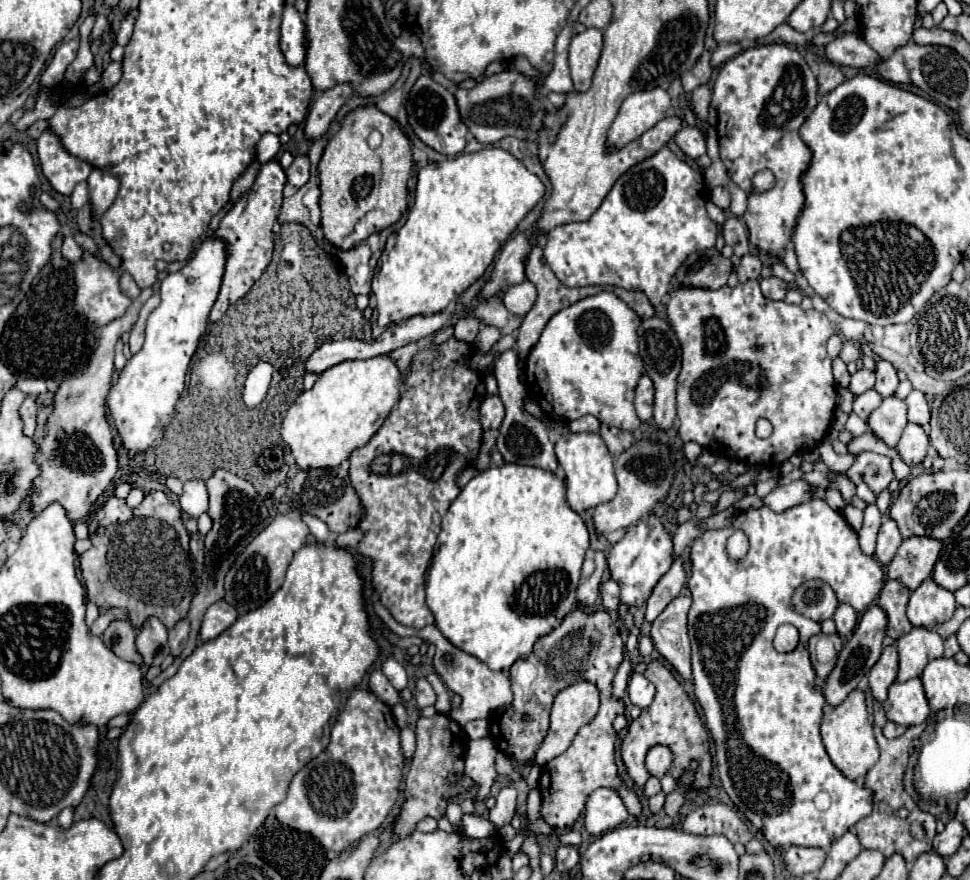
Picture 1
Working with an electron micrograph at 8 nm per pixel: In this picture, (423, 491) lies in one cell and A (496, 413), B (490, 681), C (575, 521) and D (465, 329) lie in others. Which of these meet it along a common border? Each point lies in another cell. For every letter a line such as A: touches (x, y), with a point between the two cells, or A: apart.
A: touches (478, 414)
B: touches (395, 619)
C: touches (432, 557)
D: touches (461, 340)

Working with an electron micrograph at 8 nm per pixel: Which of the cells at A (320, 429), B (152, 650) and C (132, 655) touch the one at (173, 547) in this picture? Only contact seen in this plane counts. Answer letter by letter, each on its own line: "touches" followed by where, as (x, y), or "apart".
A: apart
B: touches (158, 618)
C: touches (132, 625)

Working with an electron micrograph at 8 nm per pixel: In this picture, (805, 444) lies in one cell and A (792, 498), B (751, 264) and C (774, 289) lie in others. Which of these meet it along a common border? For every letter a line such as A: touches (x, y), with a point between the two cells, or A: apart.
A: apart
B: touches (747, 280)
C: touches (767, 297)

